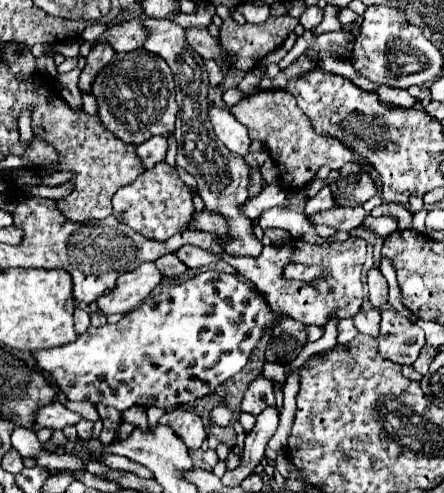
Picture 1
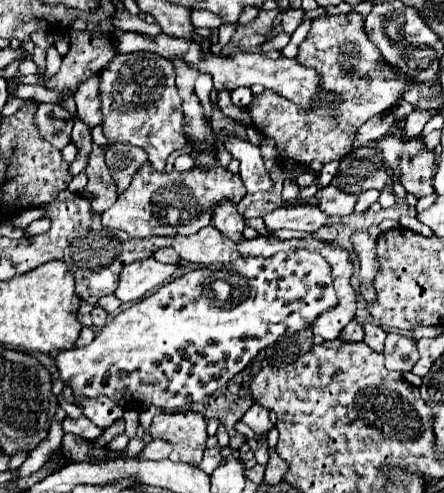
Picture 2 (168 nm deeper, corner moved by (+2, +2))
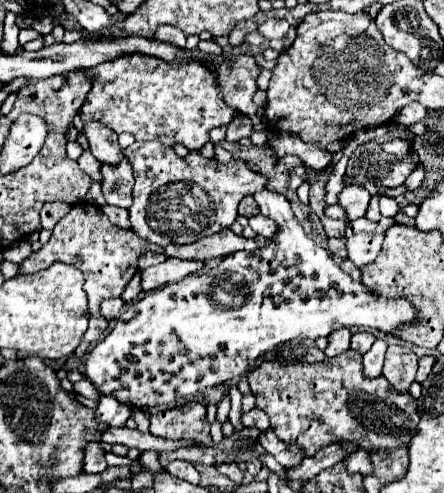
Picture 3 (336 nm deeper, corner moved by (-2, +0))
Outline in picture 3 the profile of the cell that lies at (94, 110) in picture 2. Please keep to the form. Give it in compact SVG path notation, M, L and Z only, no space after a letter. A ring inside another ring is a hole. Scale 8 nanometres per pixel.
M88 123L84 133L90 143L92 155L104 165L118 165L122 161L122 149L118 145L118 135L100 123Z

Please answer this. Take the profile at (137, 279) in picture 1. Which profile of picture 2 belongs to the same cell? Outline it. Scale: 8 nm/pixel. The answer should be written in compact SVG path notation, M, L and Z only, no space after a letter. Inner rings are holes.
M154 257L134 261L122 269L120 283L118 283L118 289L114 295L122 303L134 303L134 301L142 299L154 287L164 283L176 269L178 269L178 265L166 265L166 263L156 261Z

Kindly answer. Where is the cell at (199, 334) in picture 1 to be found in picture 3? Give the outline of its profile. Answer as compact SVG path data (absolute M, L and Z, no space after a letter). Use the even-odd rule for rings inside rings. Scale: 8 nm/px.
M260 189L254 193L254 199L260 205L260 213L278 223L278 231L270 239L270 245L258 253L236 251L226 255L212 271L202 273L200 277L186 277L178 283L146 293L136 303L130 303L118 315L110 335L92 347L84 365L84 377L92 381L102 395L110 395L130 407L178 407L182 397L242 377L254 367L258 355L290 339L328 337L332 331L342 327L368 327L384 335L394 335L398 327L420 321L418 309L408 299L380 299L372 289L346 275L332 261L328 251L306 235L284 195L270 189ZM144 333L146 341L138 343Z

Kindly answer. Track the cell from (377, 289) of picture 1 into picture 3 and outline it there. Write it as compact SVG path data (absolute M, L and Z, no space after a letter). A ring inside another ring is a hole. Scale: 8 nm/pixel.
M360 217L360 219L348 221L344 237L346 237L348 259L356 267L364 267L380 253L384 229L378 223L372 223L366 217Z

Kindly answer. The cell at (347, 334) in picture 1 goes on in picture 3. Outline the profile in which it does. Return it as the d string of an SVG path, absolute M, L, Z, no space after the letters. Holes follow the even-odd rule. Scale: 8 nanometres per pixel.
M356 333L356 335L352 335L352 349L354 351L358 351L358 353L366 353L370 347L372 347L372 343L374 343L374 335L370 335L370 333Z

